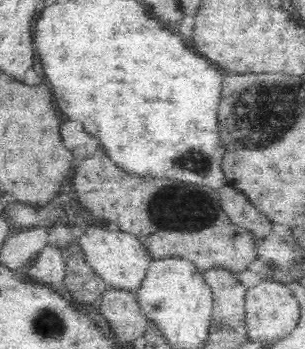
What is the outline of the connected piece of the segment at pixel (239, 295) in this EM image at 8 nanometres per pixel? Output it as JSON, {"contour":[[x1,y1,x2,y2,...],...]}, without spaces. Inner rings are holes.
{"contour":[[212,267,203,273,213,293,210,326,242,325,245,321,245,295,248,288,234,279,234,271,225,267]]}

